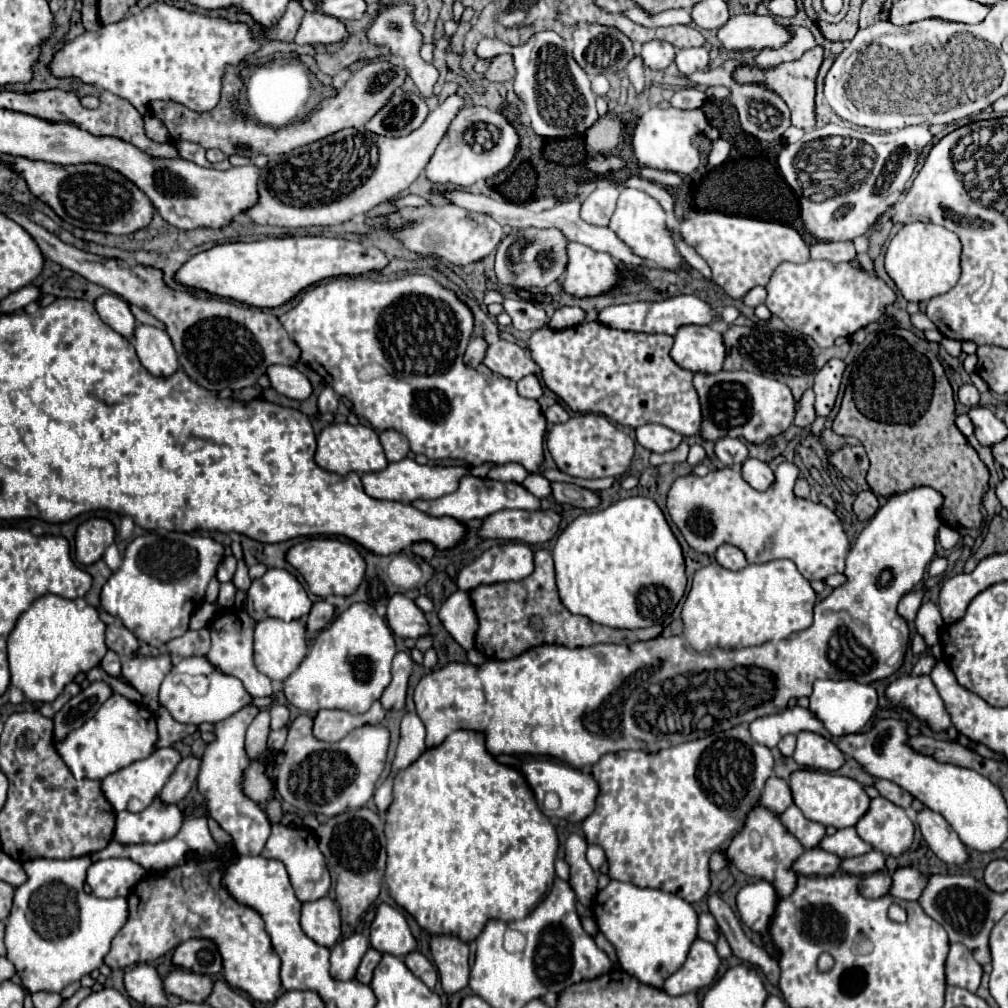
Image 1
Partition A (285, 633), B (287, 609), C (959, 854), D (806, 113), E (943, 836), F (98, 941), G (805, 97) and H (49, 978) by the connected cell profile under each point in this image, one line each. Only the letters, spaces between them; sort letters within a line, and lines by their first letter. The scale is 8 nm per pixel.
A
B
C E
D G
F H

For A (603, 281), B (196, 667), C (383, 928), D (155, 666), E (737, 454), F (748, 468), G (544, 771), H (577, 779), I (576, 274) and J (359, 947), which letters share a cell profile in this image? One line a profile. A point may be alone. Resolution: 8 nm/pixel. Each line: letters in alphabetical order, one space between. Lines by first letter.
A I
B
C
D
E
F
G H
J

